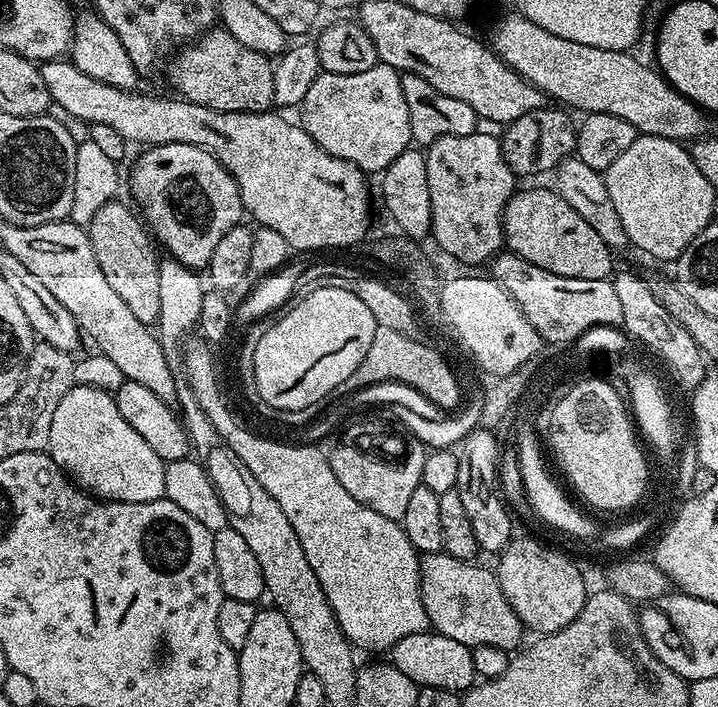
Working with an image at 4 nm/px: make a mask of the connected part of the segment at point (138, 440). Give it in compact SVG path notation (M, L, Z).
M75 385L58 402L54 422L50 422L50 442L46 449L49 456L83 491L117 504L154 502L164 496L165 461L150 450L150 445L130 427L130 422L118 414L115 395L90 385Z

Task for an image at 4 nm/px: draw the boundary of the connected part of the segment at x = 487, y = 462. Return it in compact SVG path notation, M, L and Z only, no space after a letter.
M483 426L477 427L462 441L462 455L457 466L457 482L454 491L462 498L466 516L474 529L474 538L478 538L480 552L500 554L514 539L512 532L513 513L504 503L504 494L500 490L500 457L502 447L496 441L497 433Z

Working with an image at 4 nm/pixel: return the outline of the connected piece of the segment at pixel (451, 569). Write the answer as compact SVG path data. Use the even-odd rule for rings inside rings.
M446 551L430 552L421 559L420 593L429 625L446 638L454 638L454 642L462 642L470 649L478 646L519 649L526 628L507 601L495 571L478 565L471 560L454 558Z

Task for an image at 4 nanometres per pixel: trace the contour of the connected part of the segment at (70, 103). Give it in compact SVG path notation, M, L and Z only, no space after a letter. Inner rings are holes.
M68 58L45 60L39 69L42 82L46 82L46 90L50 90L52 104L76 120L85 120L85 125L110 126L118 130L129 145L189 144L206 149L234 178L245 213L253 216L259 227L278 230L278 234L286 238L289 249L301 248L304 252L312 252L315 248L344 248L347 244L358 243L368 232L372 204L368 201L365 173L349 160L339 160L322 150L304 127L275 116L275 111L219 112L183 98L167 100L164 96L143 96L140 90L118 90L118 86L106 86L106 82L98 82L98 78L90 78Z

